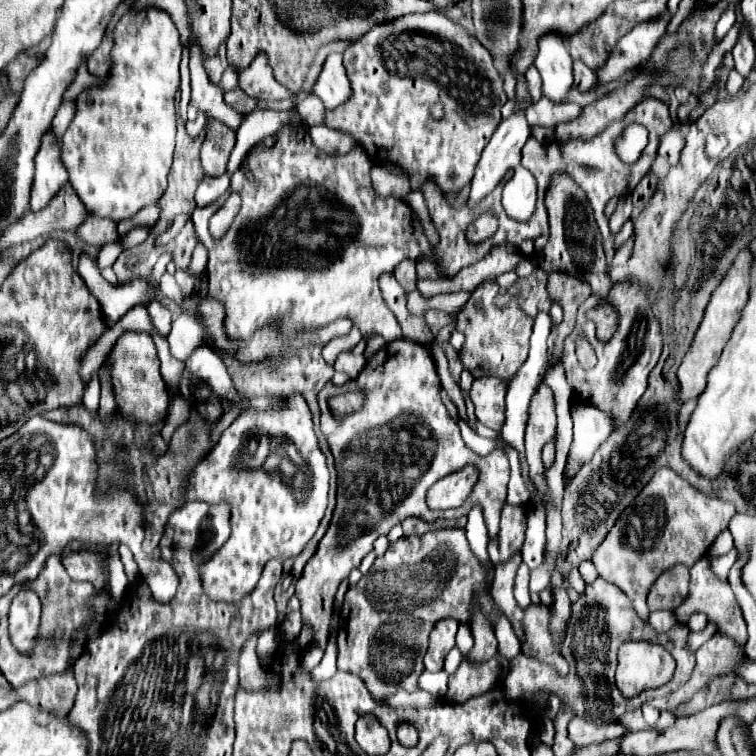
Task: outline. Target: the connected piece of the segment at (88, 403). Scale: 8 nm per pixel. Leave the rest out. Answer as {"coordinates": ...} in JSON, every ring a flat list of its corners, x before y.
{"coordinates":[[93,376,87,384,87,390,85,390,85,396,83,396,83,404,85,408,95,414,99,410,99,378]]}

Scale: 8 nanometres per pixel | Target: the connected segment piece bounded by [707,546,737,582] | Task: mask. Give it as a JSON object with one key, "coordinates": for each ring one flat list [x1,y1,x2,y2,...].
{"coordinates":[[733,546,733,550,731,550,729,554,721,556,721,558,711,558,711,556,707,554,707,560,709,560,709,564,711,564,711,570,719,576,719,580,721,580,721,582,727,582,727,574,729,574,731,566,733,566,735,560,737,560,737,548]]}

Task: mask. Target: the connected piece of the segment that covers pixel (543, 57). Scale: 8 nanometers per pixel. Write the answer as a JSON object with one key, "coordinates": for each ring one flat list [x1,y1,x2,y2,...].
{"coordinates":[[549,32,541,36,535,68,543,78,543,94,549,100,561,102,567,96,569,88,573,86,571,64,571,56,561,34]]}

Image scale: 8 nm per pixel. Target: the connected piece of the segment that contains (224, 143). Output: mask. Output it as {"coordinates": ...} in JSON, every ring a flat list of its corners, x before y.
{"coordinates":[[219,120,207,122,207,138,201,148,201,164,205,174,219,176,227,172,229,152,235,146,235,132]]}

